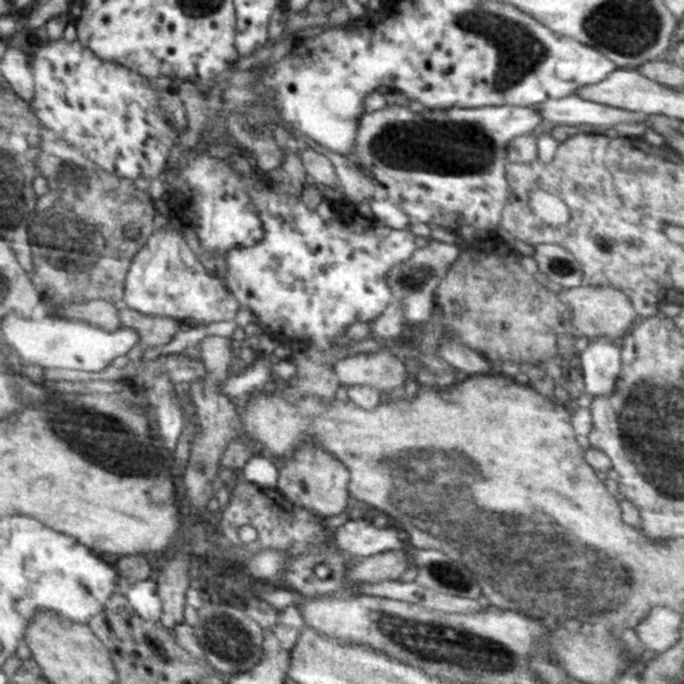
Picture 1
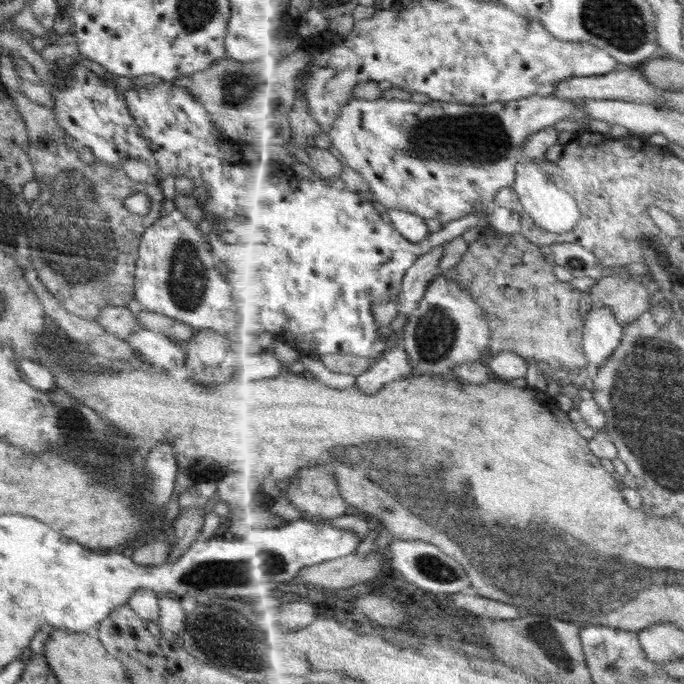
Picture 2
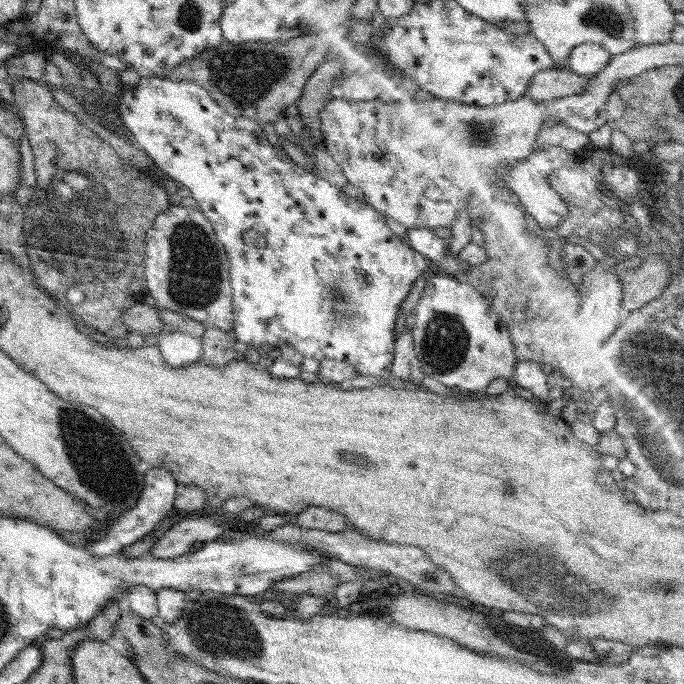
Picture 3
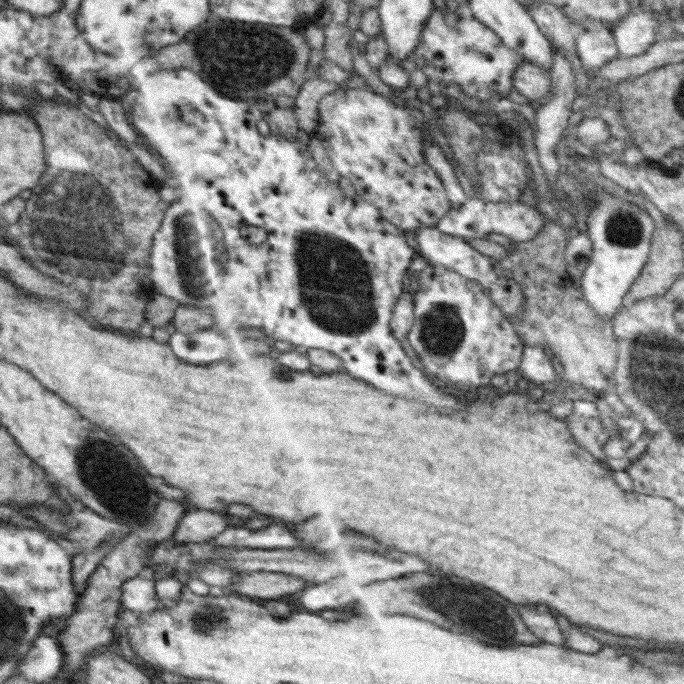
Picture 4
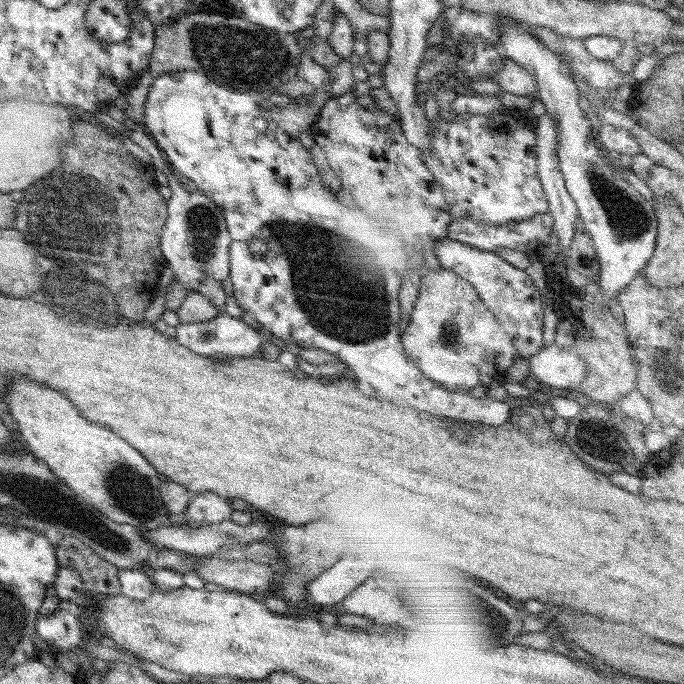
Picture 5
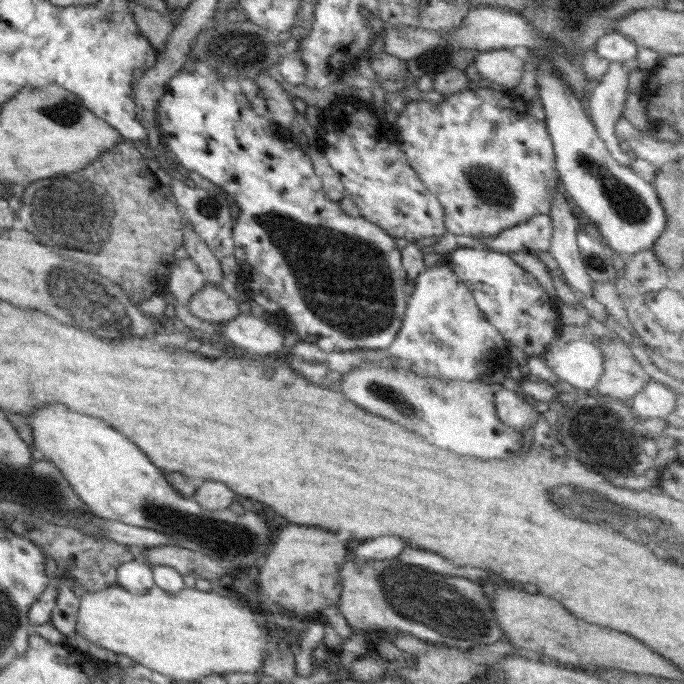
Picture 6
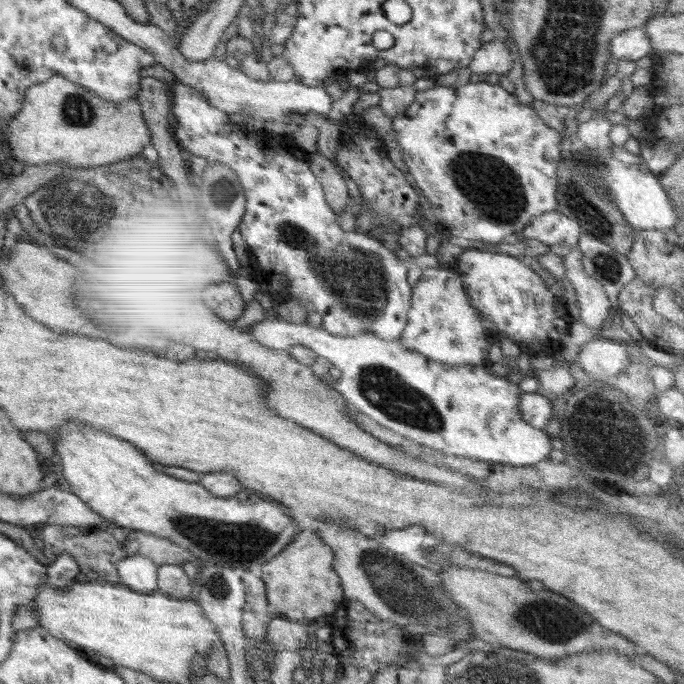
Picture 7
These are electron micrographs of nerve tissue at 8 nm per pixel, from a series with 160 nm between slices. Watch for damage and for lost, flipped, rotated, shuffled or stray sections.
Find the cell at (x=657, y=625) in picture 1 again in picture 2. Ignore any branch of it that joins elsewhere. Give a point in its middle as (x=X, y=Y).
(x=662, y=643)

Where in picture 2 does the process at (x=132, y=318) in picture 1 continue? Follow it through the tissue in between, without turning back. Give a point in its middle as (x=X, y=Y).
(x=149, y=320)

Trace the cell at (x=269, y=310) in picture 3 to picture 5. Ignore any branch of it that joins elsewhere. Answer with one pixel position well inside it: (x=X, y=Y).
(x=333, y=278)

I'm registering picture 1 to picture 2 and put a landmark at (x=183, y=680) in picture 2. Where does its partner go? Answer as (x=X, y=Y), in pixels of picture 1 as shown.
(x=183, y=676)

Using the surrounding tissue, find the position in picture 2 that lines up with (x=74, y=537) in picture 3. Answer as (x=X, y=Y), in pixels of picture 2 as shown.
(x=71, y=537)

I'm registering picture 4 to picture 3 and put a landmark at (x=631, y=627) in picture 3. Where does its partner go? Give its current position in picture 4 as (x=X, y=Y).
(x=626, y=618)

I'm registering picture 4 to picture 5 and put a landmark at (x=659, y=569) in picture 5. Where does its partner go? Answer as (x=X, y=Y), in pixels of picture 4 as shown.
(x=657, y=564)

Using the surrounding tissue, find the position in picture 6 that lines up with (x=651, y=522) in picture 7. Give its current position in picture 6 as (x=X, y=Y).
(x=651, y=522)

